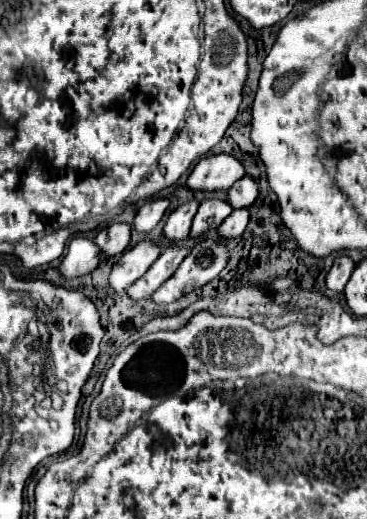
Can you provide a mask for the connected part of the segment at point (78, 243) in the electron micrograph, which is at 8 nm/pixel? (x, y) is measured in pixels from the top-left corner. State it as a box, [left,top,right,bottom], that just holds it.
[60,236,102,278]

